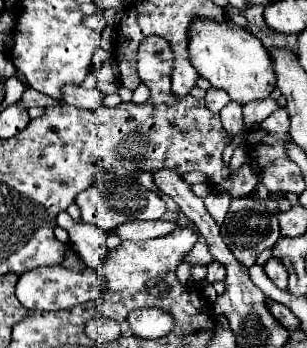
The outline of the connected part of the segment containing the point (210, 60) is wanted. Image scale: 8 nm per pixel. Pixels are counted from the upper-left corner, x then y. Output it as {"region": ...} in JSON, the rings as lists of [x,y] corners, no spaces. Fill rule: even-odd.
{"region":[[[195,18],[191,24],[191,40],[189,40],[189,56],[195,70],[211,82],[213,88],[221,88],[229,94],[229,98],[241,106],[253,100],[269,98],[275,90],[275,72],[271,66],[271,56],[253,34],[225,20],[223,24],[215,24],[211,20]]]}

